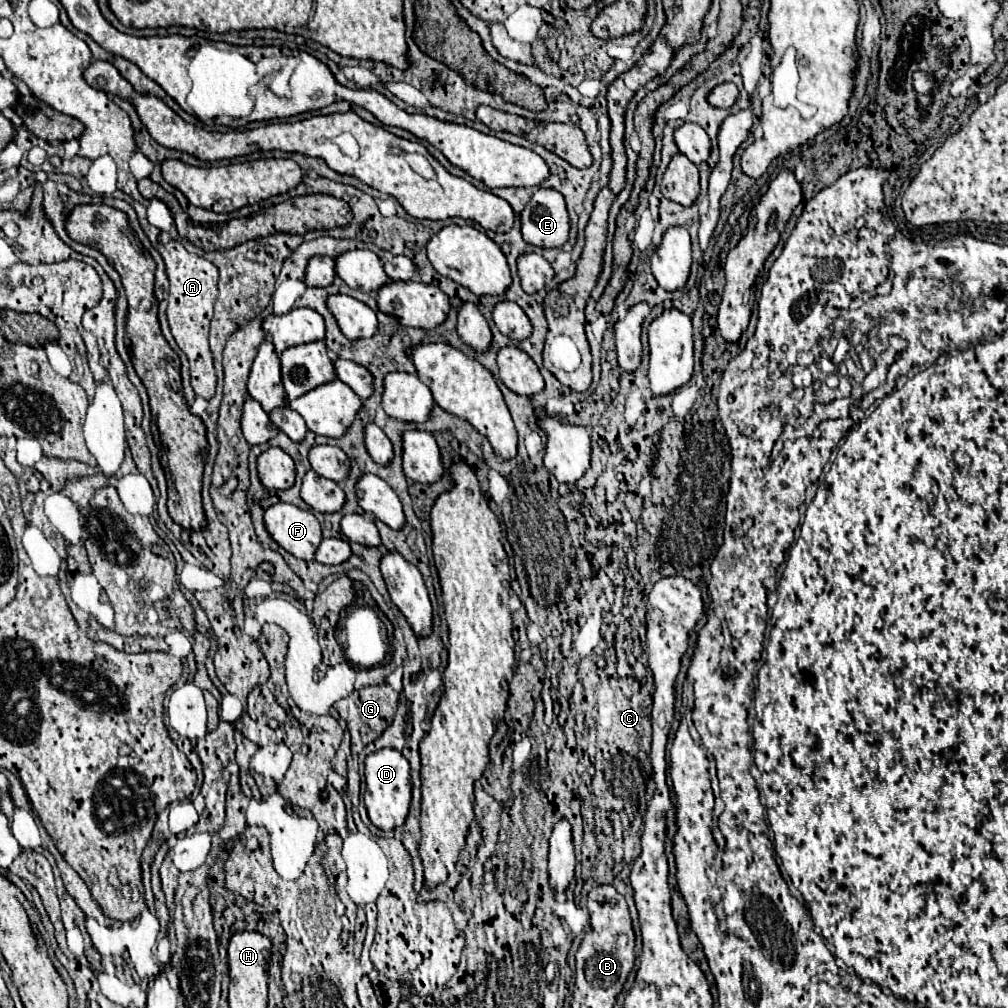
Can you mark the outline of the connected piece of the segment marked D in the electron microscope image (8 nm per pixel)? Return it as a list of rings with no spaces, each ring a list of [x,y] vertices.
[[[379,749],[365,759],[365,785],[367,785],[365,807],[371,823],[381,831],[391,831],[405,823],[411,805],[409,771],[411,771],[409,761],[395,749]]]

